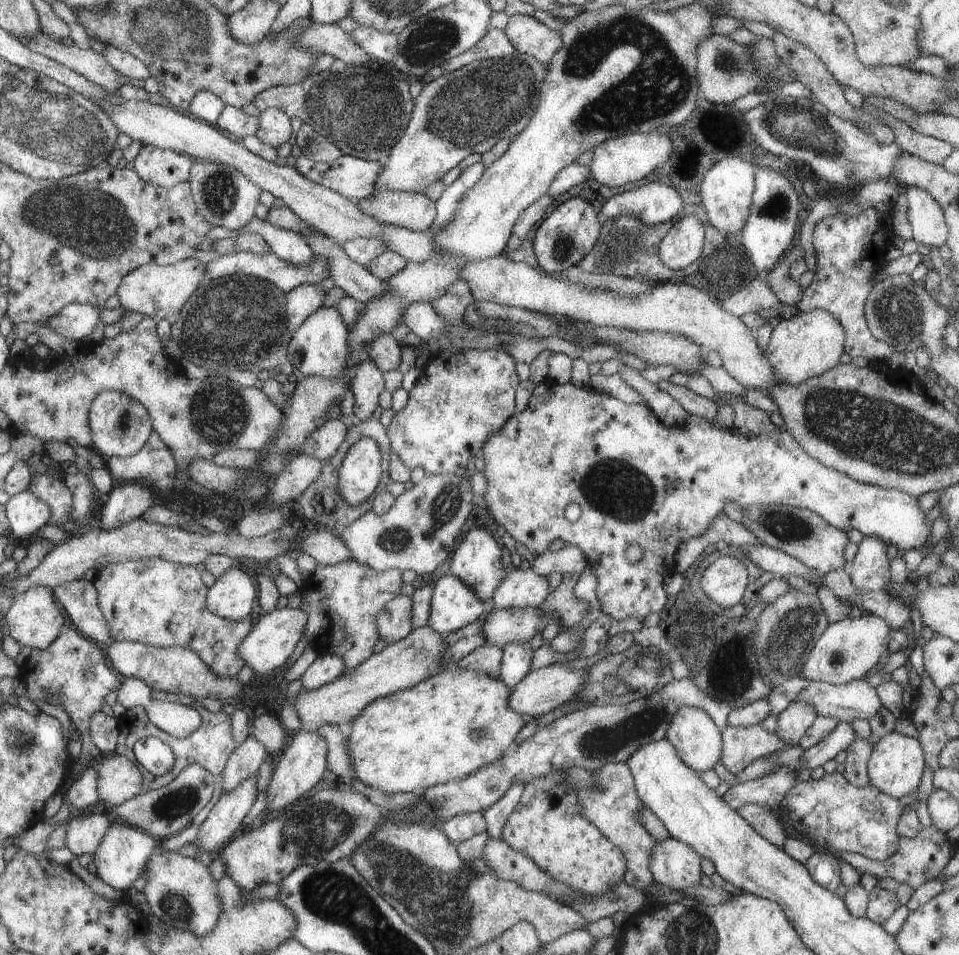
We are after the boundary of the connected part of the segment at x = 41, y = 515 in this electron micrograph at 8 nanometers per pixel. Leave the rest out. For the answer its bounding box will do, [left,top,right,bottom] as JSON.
[7,490,53,544]

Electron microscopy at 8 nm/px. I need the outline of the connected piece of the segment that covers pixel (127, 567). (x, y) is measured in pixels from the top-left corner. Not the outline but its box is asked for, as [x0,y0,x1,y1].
[94,557,253,678]

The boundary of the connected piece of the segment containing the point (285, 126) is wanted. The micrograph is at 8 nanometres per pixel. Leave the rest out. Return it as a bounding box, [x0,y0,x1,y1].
[255,108,292,149]

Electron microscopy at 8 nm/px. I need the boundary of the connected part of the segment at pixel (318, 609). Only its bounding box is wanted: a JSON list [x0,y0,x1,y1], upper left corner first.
[298,560,401,674]

